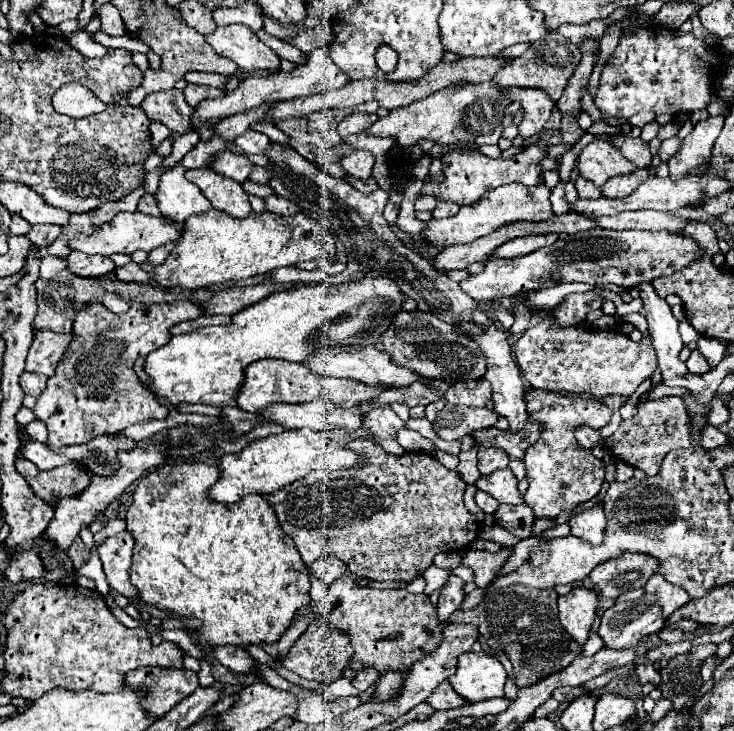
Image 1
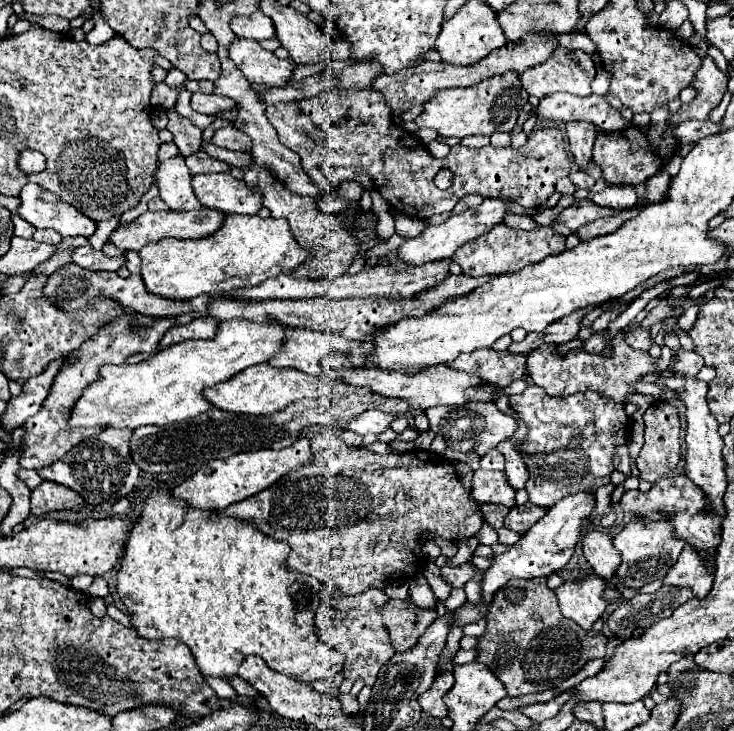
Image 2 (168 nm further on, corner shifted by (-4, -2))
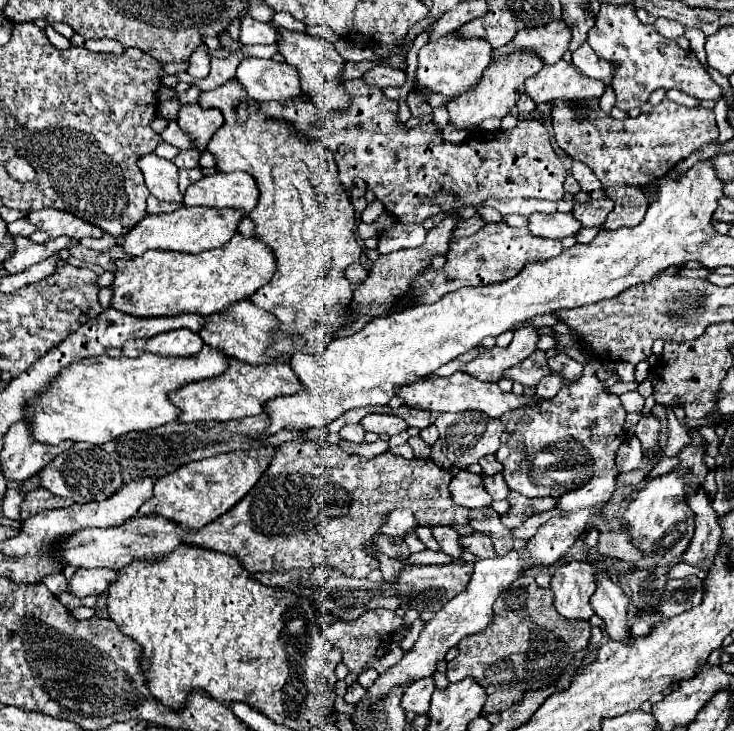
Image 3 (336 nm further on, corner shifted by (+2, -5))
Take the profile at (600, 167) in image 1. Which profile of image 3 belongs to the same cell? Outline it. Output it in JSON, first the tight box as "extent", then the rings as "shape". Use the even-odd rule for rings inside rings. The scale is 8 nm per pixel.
{"extent":[552,99,718,187],"shape":[[[664,99],[650,115],[642,113],[636,119],[612,119],[610,115],[602,113],[598,101],[586,101],[586,105],[594,105],[588,121],[574,121],[574,113],[570,109],[570,101],[552,101],[552,125],[554,125],[554,137],[560,145],[560,139],[564,139],[562,147],[564,151],[582,161],[588,163],[588,167],[594,171],[594,175],[600,179],[602,185],[634,185],[644,187],[658,179],[662,179],[680,159],[686,159],[690,153],[698,151],[706,143],[716,143],[718,127],[714,119],[714,111],[706,109],[702,105],[698,107],[684,107],[678,103],[672,103]]]}

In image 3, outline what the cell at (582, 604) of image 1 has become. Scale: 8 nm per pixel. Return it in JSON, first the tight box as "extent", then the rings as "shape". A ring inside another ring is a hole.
{"extent":[550,561,594,621],"shape":[[[570,561],[560,565],[550,589],[554,593],[554,607],[566,619],[588,621],[594,611],[590,607],[590,595],[594,593],[594,569],[586,561]]]}

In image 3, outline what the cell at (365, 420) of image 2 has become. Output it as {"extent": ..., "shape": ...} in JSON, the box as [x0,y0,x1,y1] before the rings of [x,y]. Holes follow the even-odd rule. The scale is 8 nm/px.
{"extent":[362,413,408,435],"shape":[[[370,413],[362,419],[362,427],[364,431],[372,431],[372,433],[378,433],[378,435],[396,435],[404,429],[408,429],[408,425],[404,423],[404,419],[400,419],[398,415],[380,415],[380,413]]]}

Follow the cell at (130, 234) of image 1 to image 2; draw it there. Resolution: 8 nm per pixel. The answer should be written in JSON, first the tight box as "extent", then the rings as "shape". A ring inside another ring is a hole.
{"extent":[110,208,224,252],"shape":[[[200,208],[200,210],[192,210],[192,212],[144,212],[142,216],[138,216],[134,222],[130,222],[124,228],[118,228],[110,234],[110,242],[128,252],[128,250],[138,250],[150,242],[158,242],[162,238],[208,238],[212,236],[220,226],[222,226],[224,214],[220,210],[212,210],[212,208]]]}

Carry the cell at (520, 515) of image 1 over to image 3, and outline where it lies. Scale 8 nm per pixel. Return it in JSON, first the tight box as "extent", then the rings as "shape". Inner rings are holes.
{"extent":[500,491,558,529],"shape":[[[510,491],[508,495],[508,501],[510,501],[510,511],[504,513],[500,517],[500,521],[508,527],[508,529],[516,529],[520,527],[528,517],[534,517],[534,515],[552,510],[558,499],[553,497],[524,497],[524,495],[518,495],[516,491]]]}

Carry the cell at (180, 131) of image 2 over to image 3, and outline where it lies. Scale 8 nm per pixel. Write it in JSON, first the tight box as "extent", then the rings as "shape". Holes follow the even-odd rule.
{"extent":[172,151,200,169],"shape":[[[180,151],[172,161],[180,169],[192,169],[192,167],[198,167],[198,159],[200,159],[200,151]]]}

